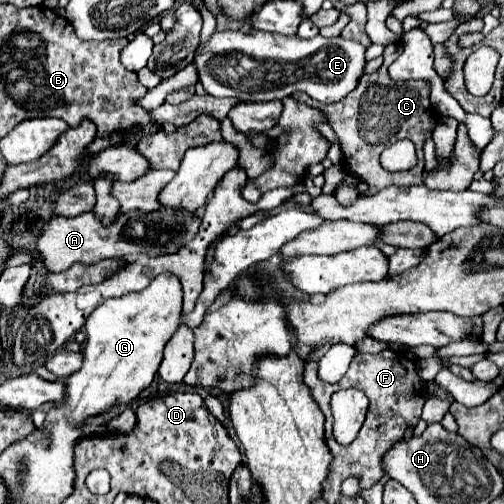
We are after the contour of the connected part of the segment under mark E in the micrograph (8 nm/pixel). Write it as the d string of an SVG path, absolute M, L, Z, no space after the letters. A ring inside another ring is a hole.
M215 31L207 43L199 43L193 59L199 81L213 97L239 97L241 101L273 101L285 99L295 91L305 91L321 103L335 103L355 89L363 65L365 47L343 37L327 39L317 35L313 39L285 37L275 33L243 33L243 31ZM215 55L225 59L213 61Z

